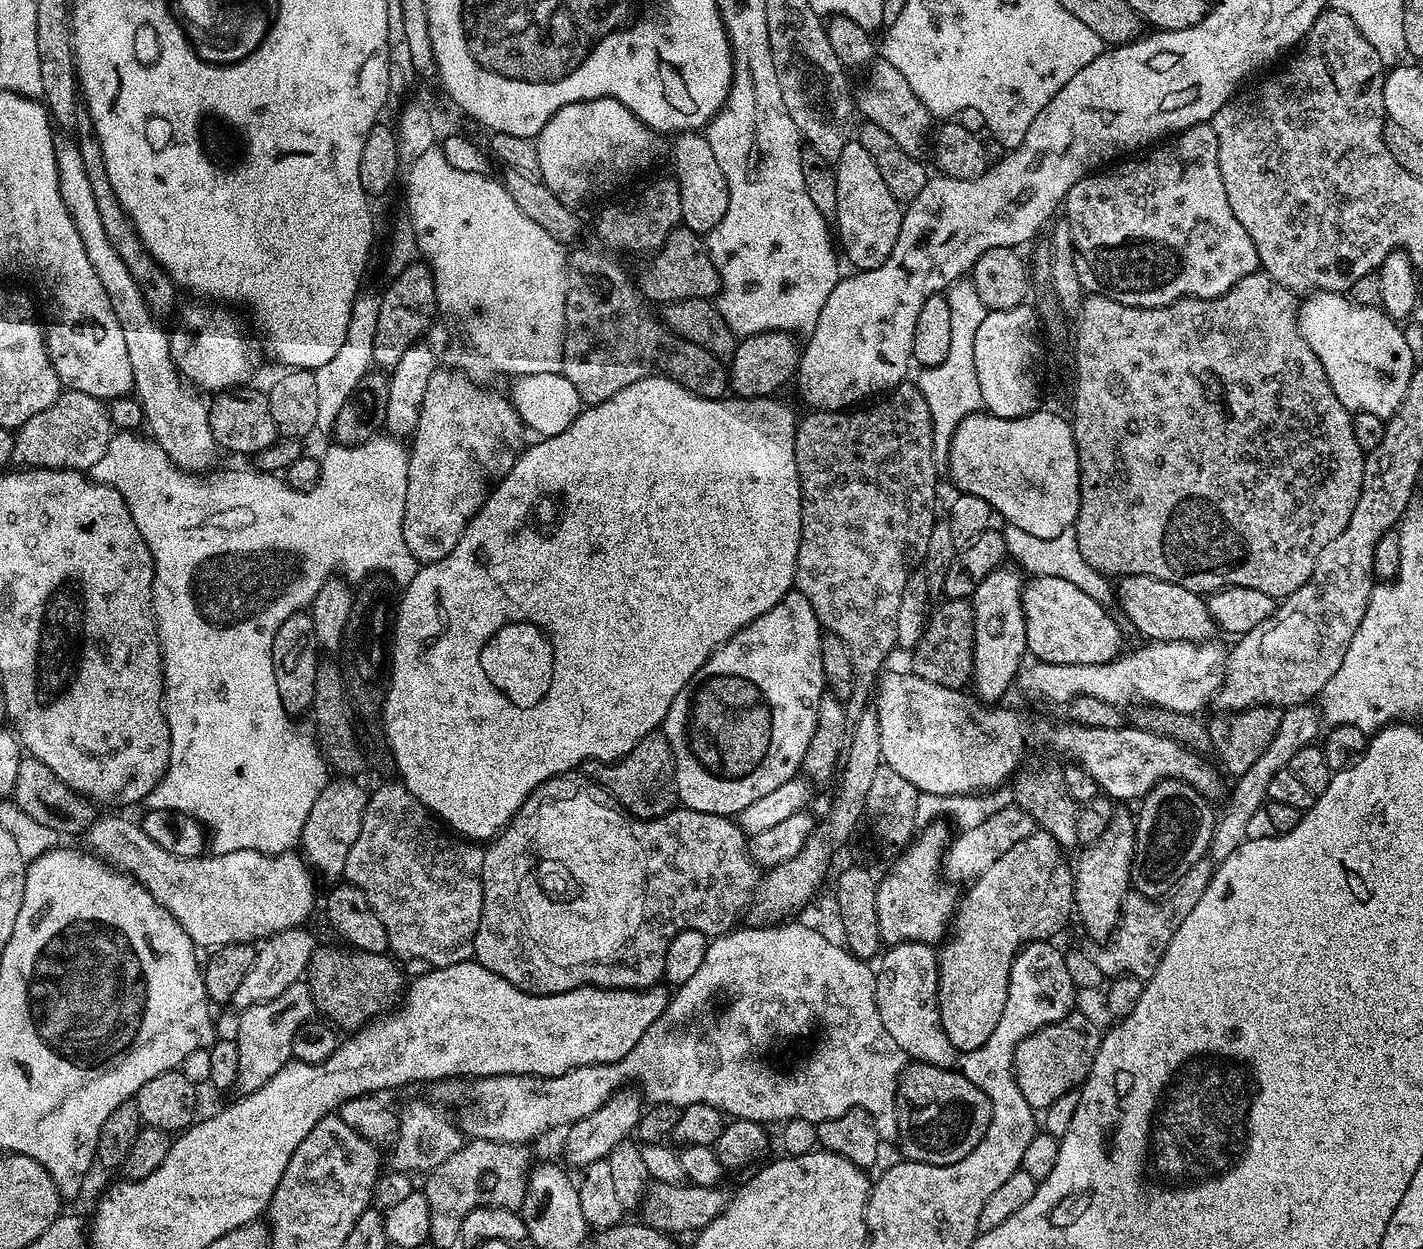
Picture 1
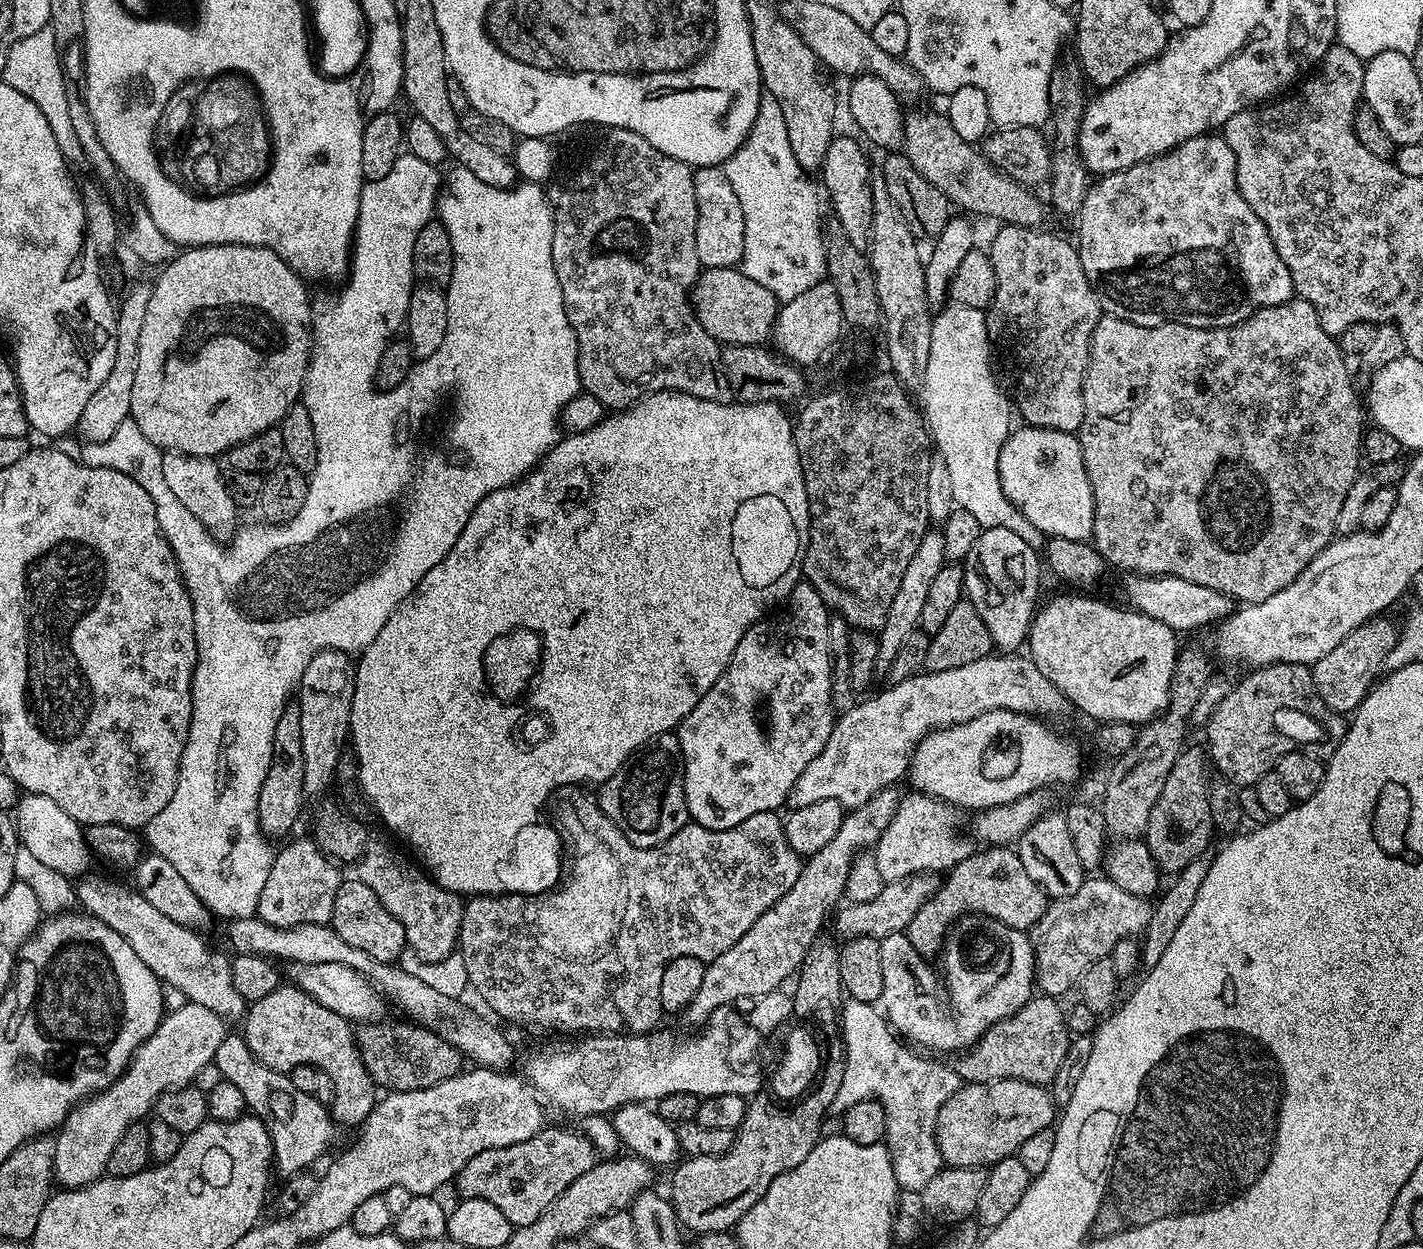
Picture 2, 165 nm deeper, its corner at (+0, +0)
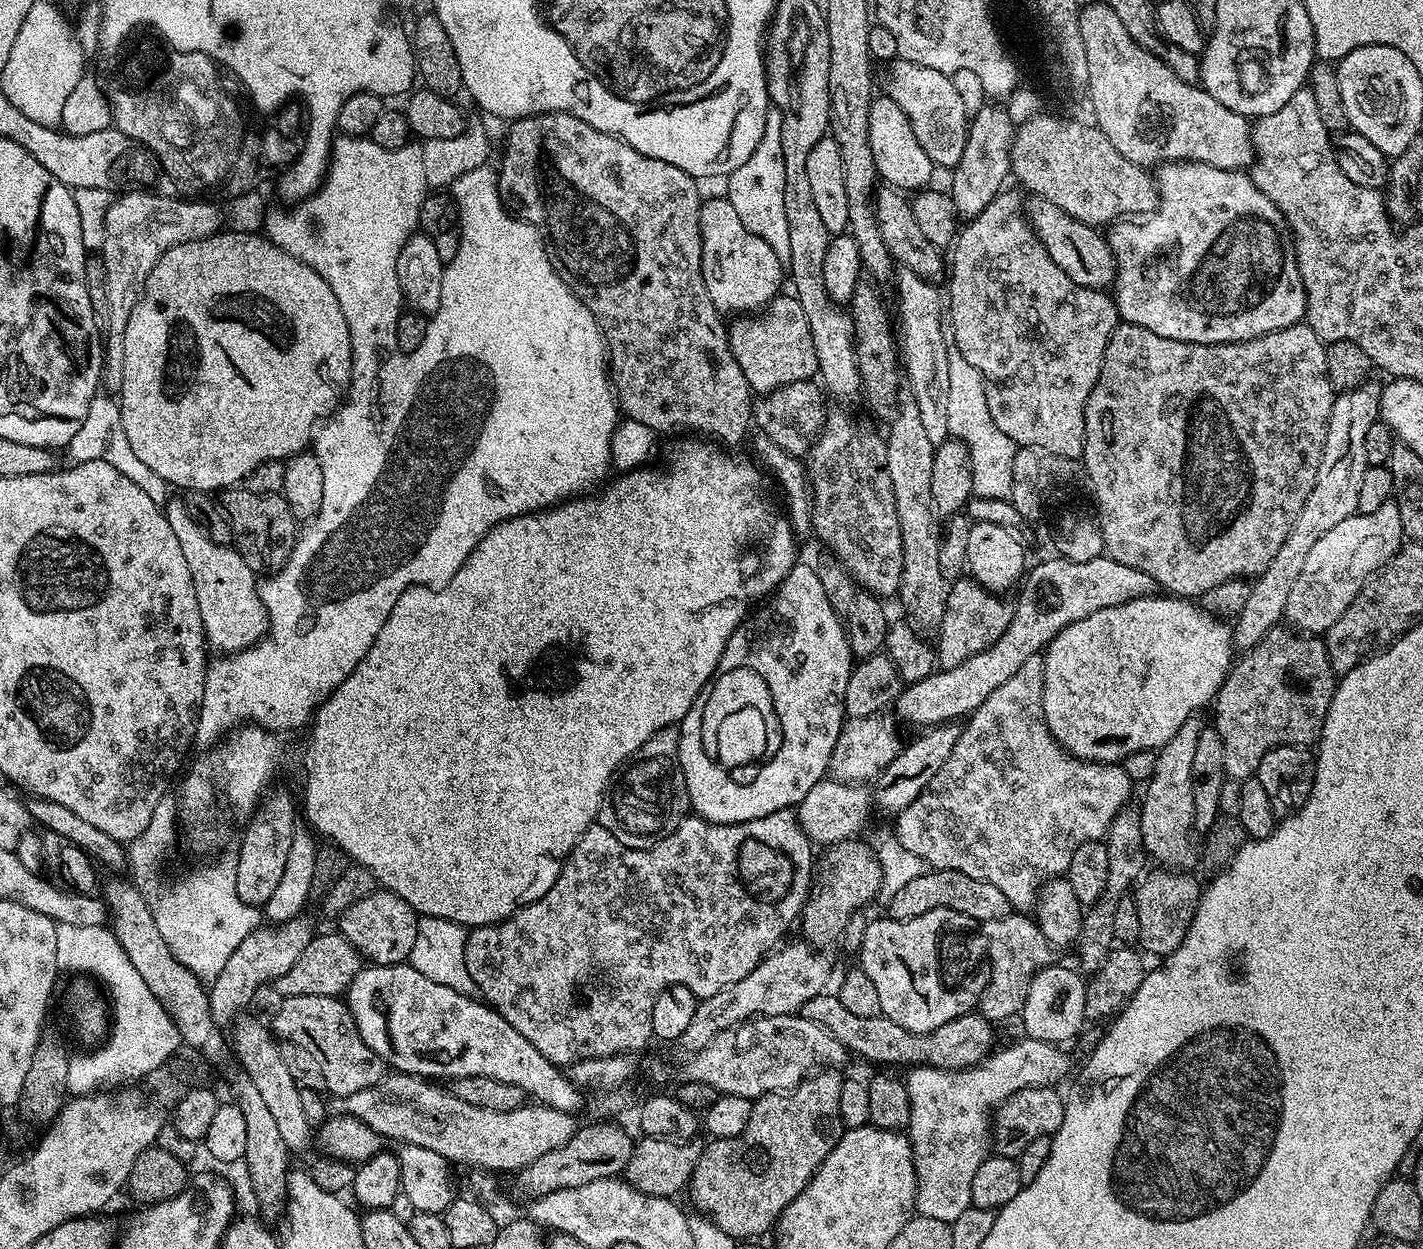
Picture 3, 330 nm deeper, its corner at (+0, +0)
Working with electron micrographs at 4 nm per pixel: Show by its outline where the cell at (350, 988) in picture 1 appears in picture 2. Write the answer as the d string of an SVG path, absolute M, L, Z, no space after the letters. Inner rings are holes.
M412 1022L405 1023L364 1028L361 1032L359 1029L358 1043L362 1062L381 1089L388 1092L422 1090L426 1086L446 1082L446 1078L460 1075L466 1060L454 1046L447 1044L433 1029L419 1027Z

